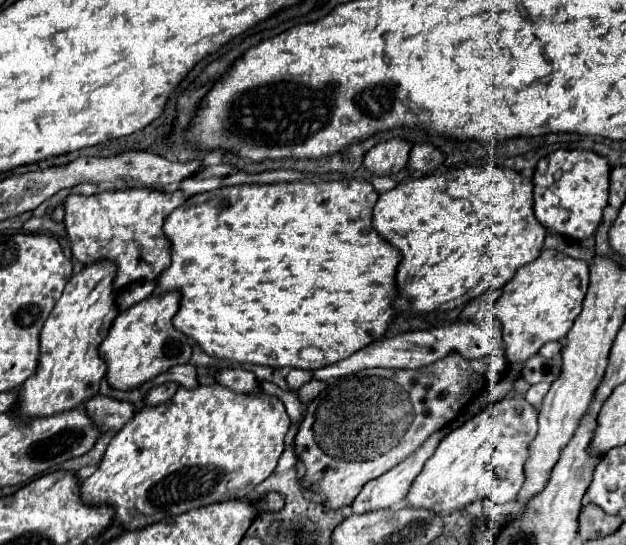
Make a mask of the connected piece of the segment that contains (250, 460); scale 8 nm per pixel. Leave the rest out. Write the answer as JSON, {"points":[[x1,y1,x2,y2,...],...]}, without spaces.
{"points":[[221,383,199,385,195,389,179,387,171,401,159,407,143,407,111,439,99,469,81,483,81,495,93,505,115,505,115,515,125,529,143,529,165,515,181,515,209,503,241,499,265,481,277,467,285,449,285,433,291,419,285,405,265,391,243,395]]}

